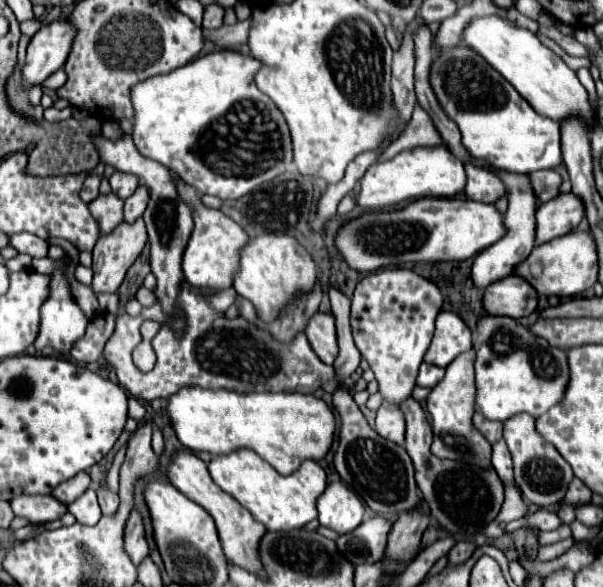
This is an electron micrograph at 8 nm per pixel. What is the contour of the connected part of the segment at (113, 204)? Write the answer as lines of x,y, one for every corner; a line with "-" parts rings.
112,193
100,195
96,201
88,205
92,217
96,217
96,223
100,225
100,235
112,233
112,229
122,223
122,205
124,201

